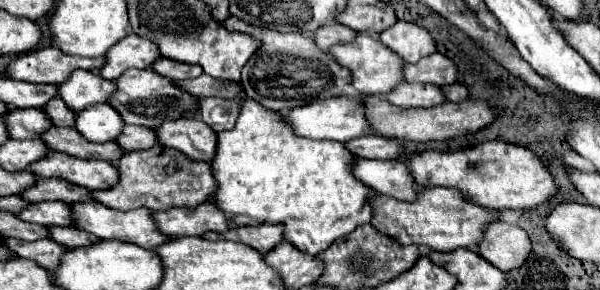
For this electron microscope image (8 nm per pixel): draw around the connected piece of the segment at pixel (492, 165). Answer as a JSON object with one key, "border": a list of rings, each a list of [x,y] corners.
{"border":[[[483,142],[473,148],[457,150],[457,152],[439,152],[439,150],[423,150],[411,154],[407,168],[417,186],[443,186],[457,188],[463,198],[483,206],[483,208],[513,208],[513,210],[529,210],[545,202],[555,194],[553,176],[547,166],[527,148],[505,144],[505,142]]]}

